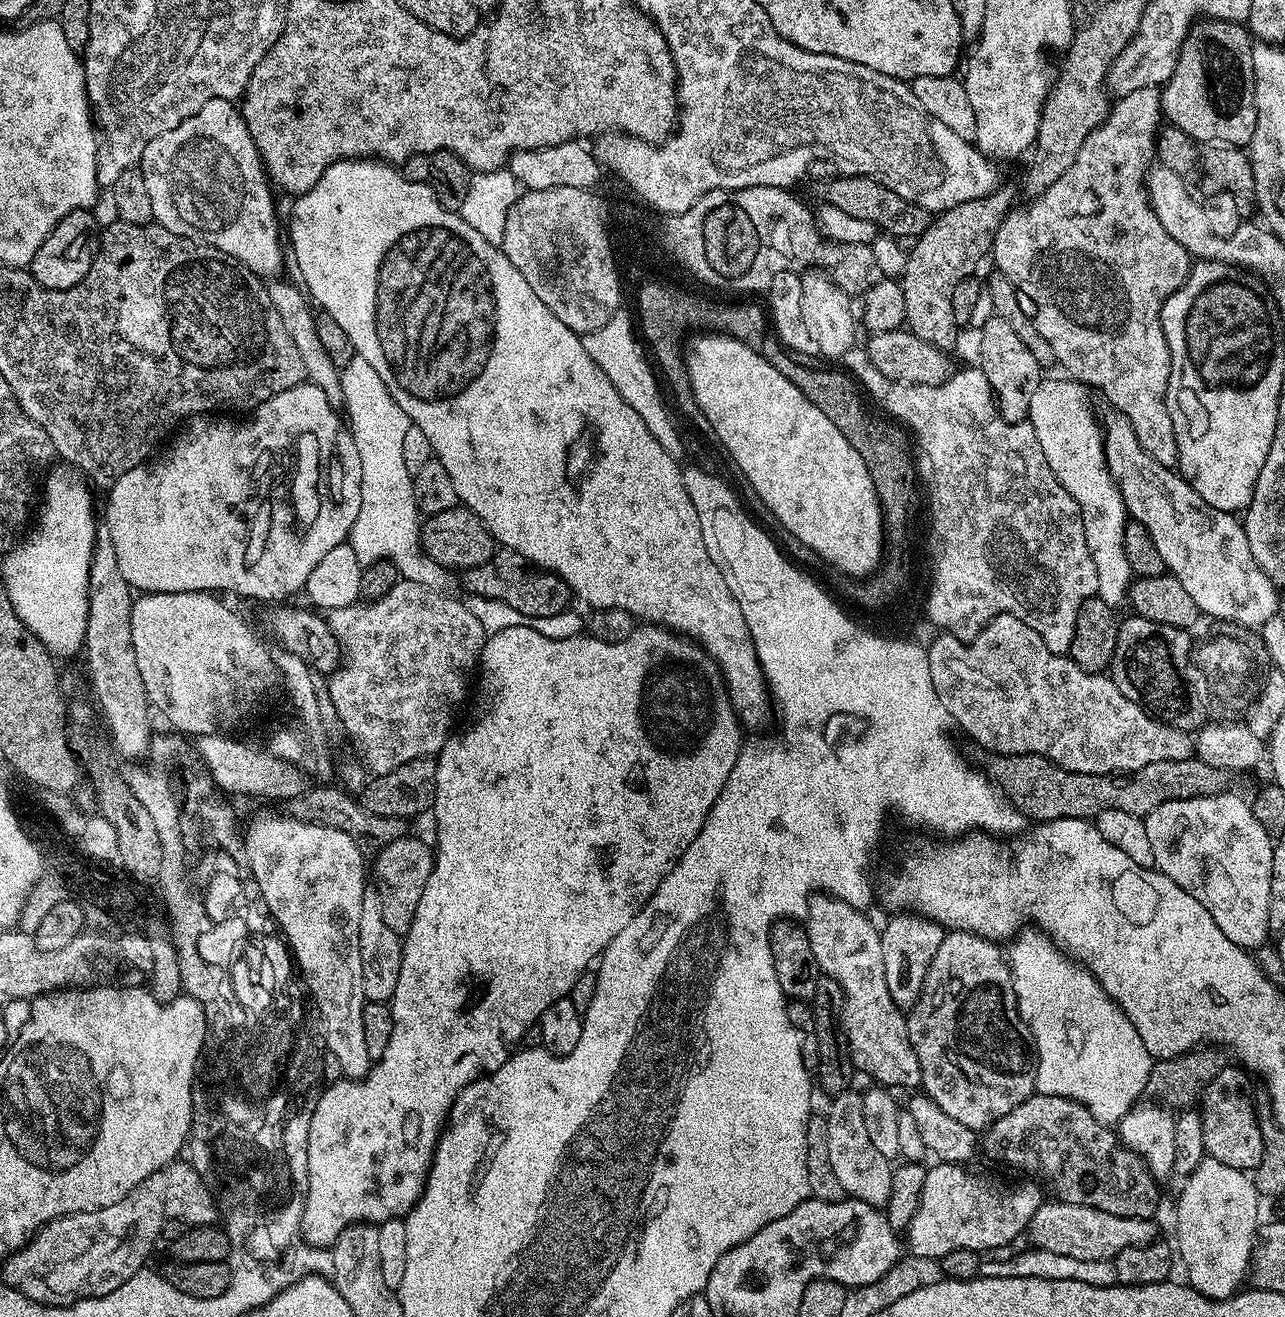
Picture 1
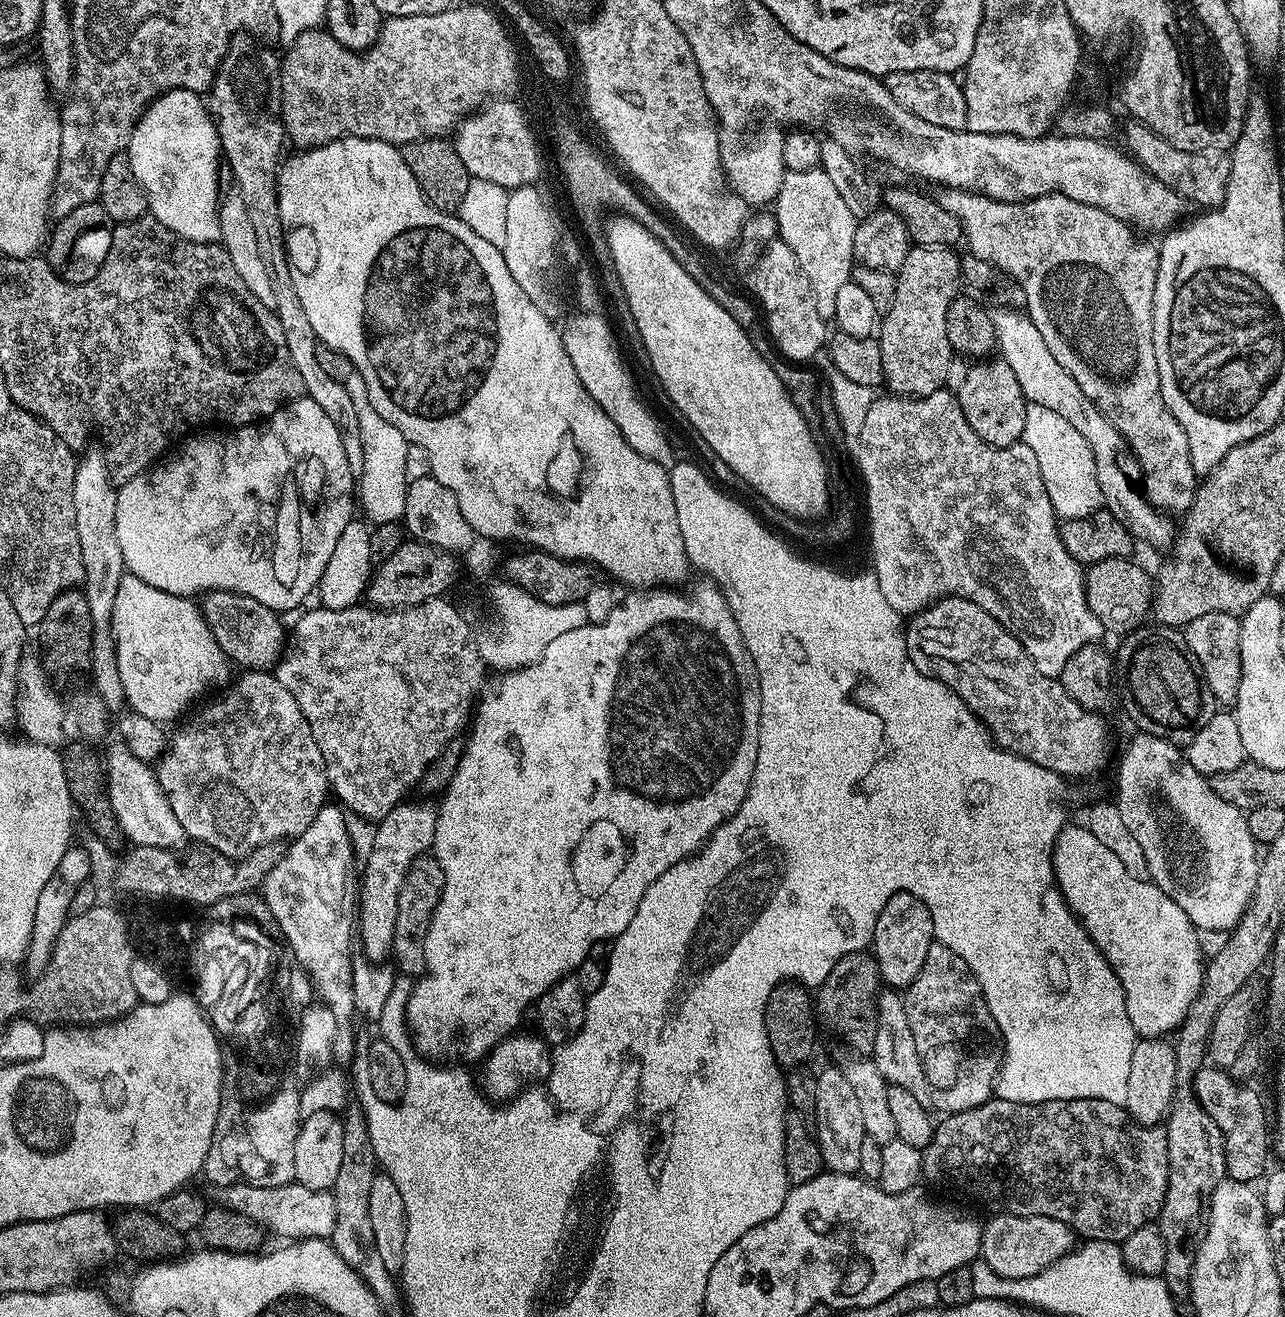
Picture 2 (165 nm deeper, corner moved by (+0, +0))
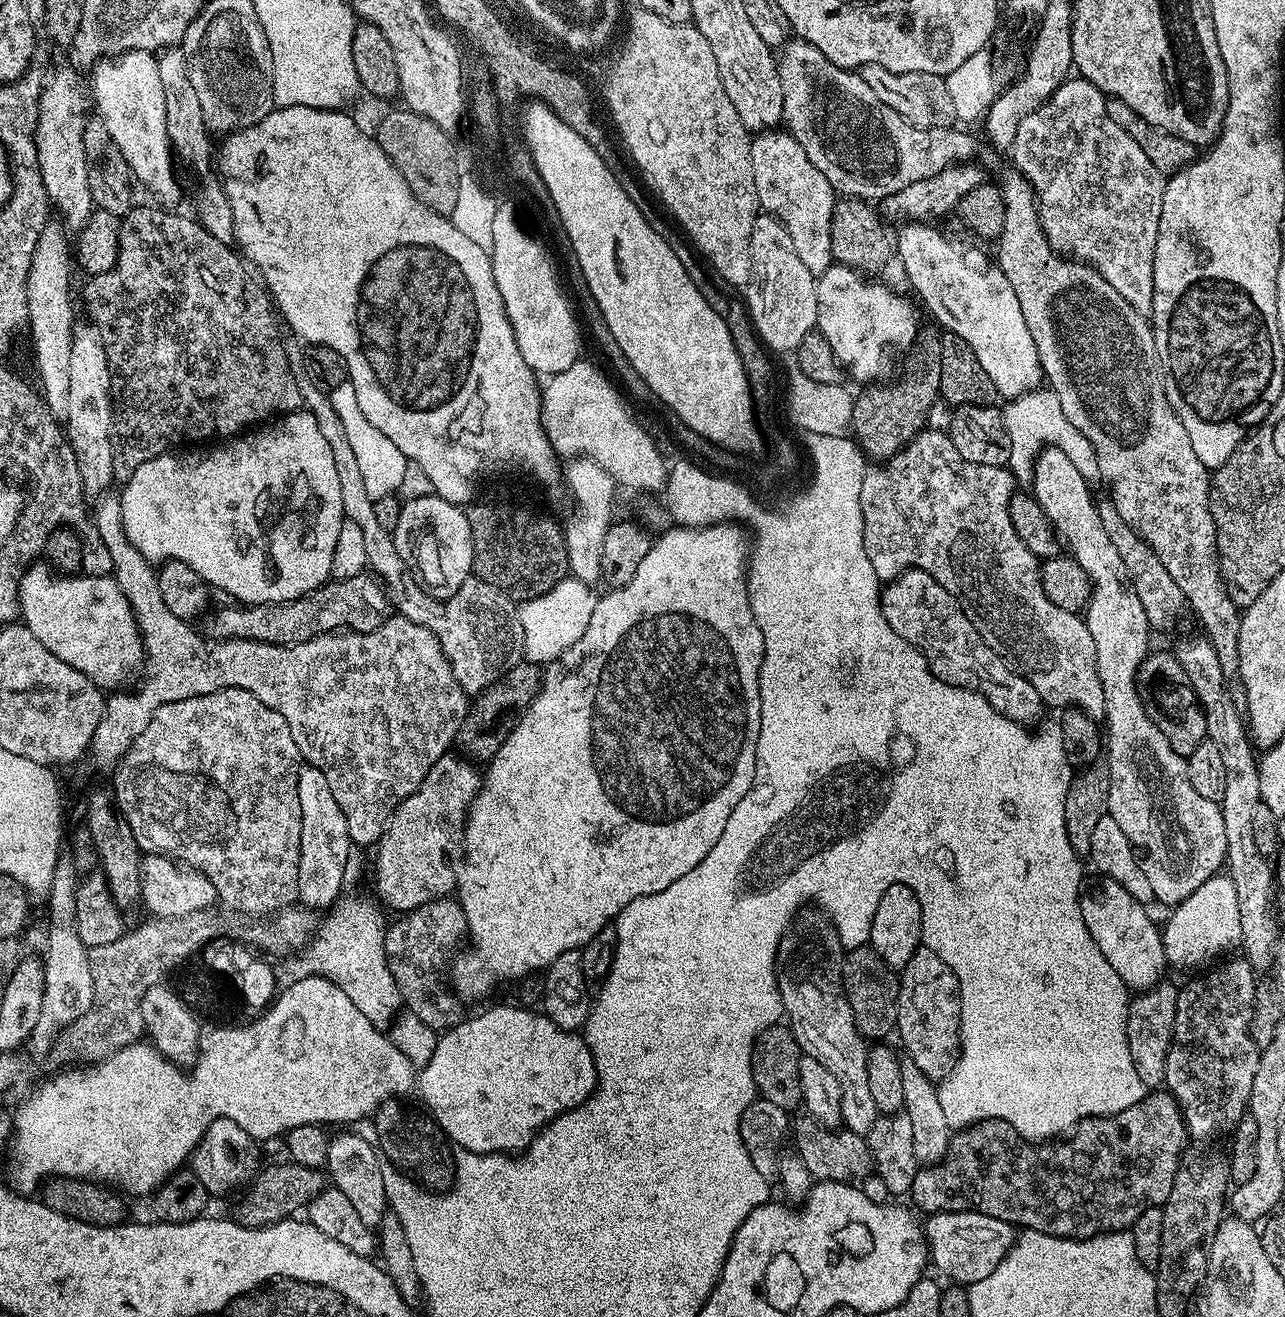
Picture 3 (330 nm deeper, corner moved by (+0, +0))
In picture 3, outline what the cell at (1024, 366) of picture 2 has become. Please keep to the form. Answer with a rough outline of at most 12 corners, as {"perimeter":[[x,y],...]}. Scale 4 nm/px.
{"perimeter":[[930,225],[894,236],[919,303],[1001,397],[1044,380],[1010,278]]}

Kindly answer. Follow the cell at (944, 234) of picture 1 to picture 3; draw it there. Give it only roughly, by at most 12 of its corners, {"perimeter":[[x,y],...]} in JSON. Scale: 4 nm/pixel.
{"perimeter":[[925,327],[897,384],[853,399],[851,431],[873,461],[925,431],[940,394],[940,336]]}

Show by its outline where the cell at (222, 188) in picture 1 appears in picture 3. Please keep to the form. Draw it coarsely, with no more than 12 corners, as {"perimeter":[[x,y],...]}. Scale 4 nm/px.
{"perimeter":[[161,61],[91,65],[99,119],[135,183],[176,206]]}

